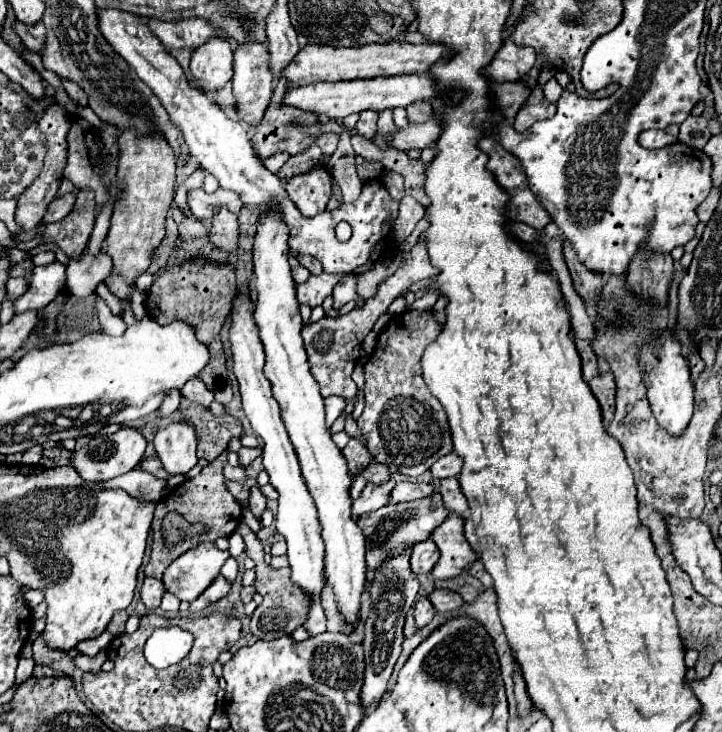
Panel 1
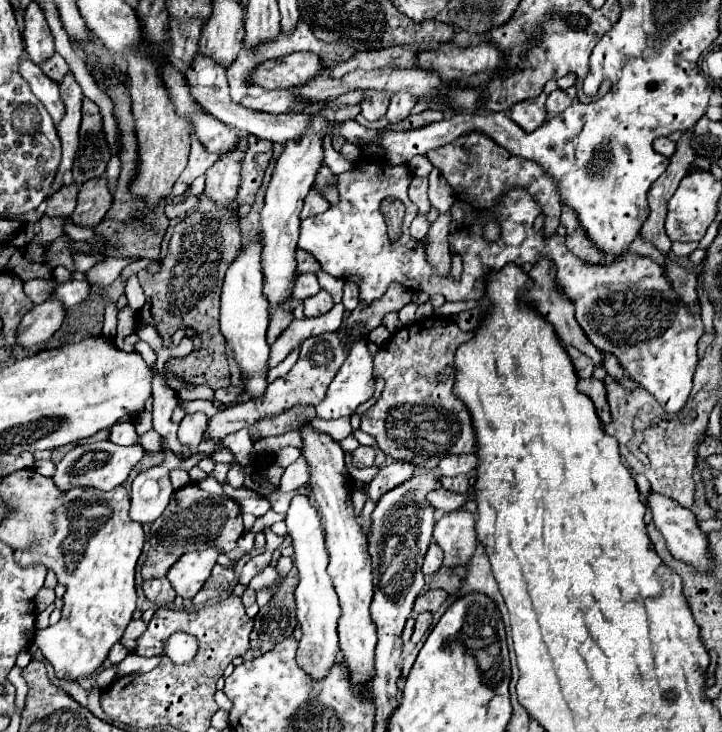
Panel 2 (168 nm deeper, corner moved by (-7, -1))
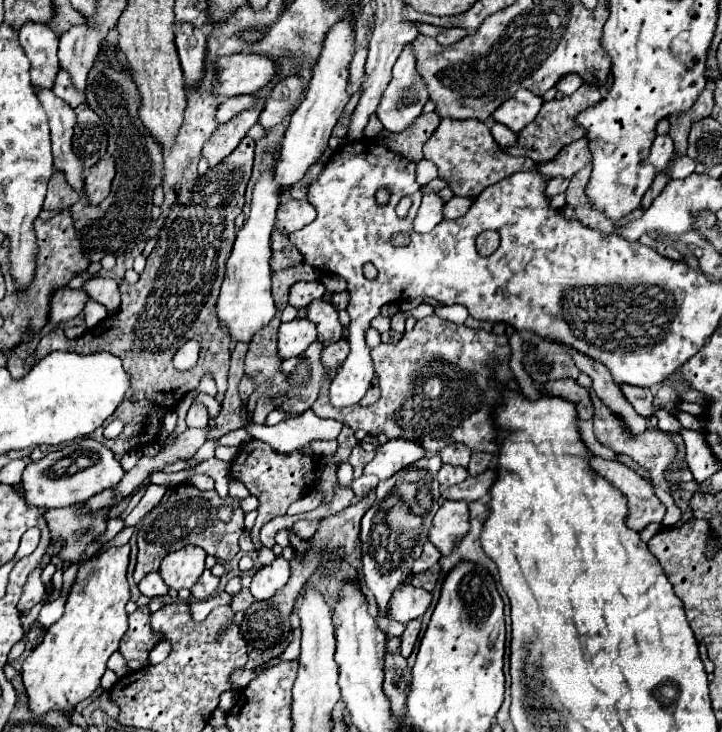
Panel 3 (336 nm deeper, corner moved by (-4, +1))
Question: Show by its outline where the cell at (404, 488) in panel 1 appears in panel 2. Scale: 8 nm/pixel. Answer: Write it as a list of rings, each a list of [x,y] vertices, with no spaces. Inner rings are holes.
[[[440,487],[432,493],[428,493],[428,501],[438,509],[438,511],[454,511],[460,509],[468,499],[472,497],[472,493],[450,493],[448,489]]]

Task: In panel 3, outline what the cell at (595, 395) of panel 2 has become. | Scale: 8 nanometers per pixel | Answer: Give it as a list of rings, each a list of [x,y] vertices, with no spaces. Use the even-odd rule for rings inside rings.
[[[575,379],[549,381],[549,383],[545,383],[545,389],[553,395],[559,395],[563,399],[569,399],[569,401],[577,403],[577,411],[579,411],[581,421],[591,421],[593,419],[593,403],[591,403],[591,397],[589,397],[589,389],[579,385]]]

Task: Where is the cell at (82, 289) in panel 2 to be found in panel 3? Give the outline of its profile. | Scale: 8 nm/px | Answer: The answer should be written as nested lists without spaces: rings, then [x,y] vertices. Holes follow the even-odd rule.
[[[89,297],[87,303],[85,303],[85,307],[83,307],[83,315],[87,327],[93,329],[97,323],[101,323],[107,317],[107,309],[105,309],[105,305],[101,305],[99,301],[95,301],[95,299]]]

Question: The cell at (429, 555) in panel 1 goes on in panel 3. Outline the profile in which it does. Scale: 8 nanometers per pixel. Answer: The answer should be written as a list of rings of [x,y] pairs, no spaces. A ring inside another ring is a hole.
[[[427,541],[427,543],[423,545],[423,555],[421,555],[419,559],[415,559],[415,563],[413,563],[413,573],[423,573],[423,571],[431,569],[439,559],[441,559],[439,549],[437,549],[433,543]]]

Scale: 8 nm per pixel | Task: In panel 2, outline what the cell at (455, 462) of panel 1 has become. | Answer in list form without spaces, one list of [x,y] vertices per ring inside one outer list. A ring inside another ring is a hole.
[[[454,455],[454,457],[444,457],[438,465],[440,475],[460,475],[460,473],[470,473],[476,467],[476,455]]]

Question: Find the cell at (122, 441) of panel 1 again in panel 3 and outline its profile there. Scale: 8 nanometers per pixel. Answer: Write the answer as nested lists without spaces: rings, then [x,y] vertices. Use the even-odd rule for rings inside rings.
[[[77,439],[71,445],[51,451],[41,461],[29,463],[23,471],[25,499],[35,507],[67,507],[73,503],[85,503],[89,497],[101,493],[103,489],[115,487],[125,475],[115,455],[95,439]]]

